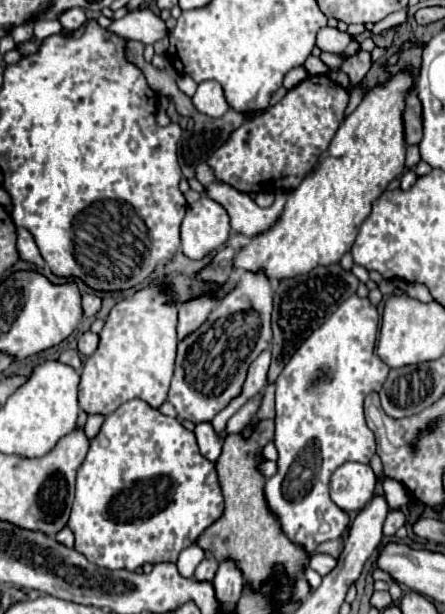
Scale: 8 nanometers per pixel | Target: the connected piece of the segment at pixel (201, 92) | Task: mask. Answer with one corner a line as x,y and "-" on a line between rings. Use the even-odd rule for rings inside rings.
201,82
193,96
193,106
201,114
211,116
211,118
219,118
229,110
223,88
219,86
219,82

